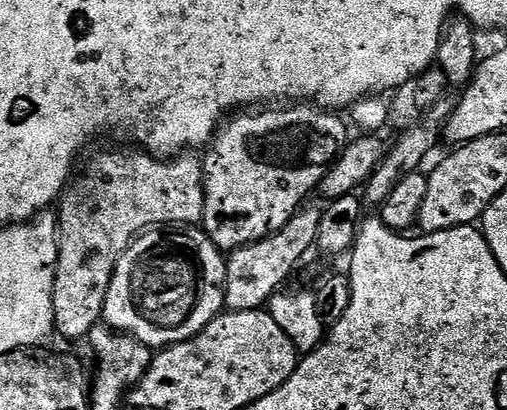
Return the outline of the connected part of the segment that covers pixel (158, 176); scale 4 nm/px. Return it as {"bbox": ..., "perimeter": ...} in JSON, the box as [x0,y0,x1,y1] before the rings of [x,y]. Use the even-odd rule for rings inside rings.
{"bbox":[52,149,206,340],"perimeter":[[[130,149],[134,151],[102,151],[99,155],[94,155],[86,164],[81,164],[80,170],[73,176],[72,185],[67,186],[64,194],[60,199],[60,206],[57,208],[58,216],[58,264],[54,274],[54,292],[52,293],[52,305],[54,306],[54,329],[60,336],[66,339],[85,340],[92,333],[92,329],[97,323],[103,322],[102,310],[108,297],[110,282],[114,276],[116,265],[120,257],[125,253],[130,244],[147,229],[157,228],[159,225],[198,225],[202,222],[204,213],[204,201],[206,200],[206,180],[202,173],[203,160],[198,159],[194,153],[179,153],[169,161],[163,161],[142,149]]]}

